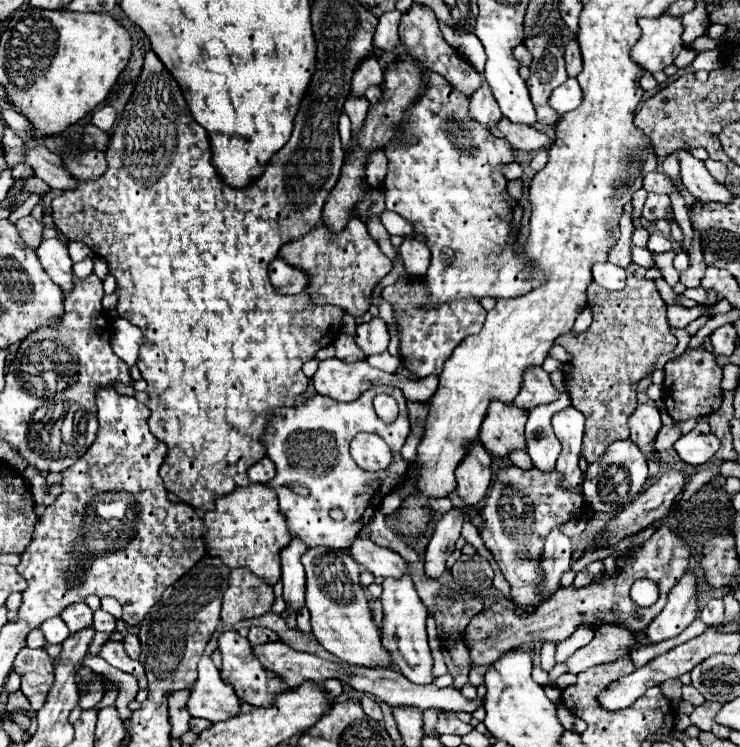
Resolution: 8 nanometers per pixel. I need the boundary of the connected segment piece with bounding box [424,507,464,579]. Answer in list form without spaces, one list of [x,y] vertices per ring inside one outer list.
[[[450,509],[448,513],[444,513],[434,527],[434,533],[430,537],[428,549],[426,549],[426,575],[436,579],[444,573],[444,563],[450,557],[450,553],[454,551],[454,543],[460,537],[464,525],[464,511],[462,509]]]

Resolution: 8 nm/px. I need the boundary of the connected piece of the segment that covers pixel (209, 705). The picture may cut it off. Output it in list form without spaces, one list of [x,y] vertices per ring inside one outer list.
[[[202,657],[198,663],[198,677],[192,683],[186,707],[192,717],[208,719],[212,723],[226,721],[240,713],[240,699],[232,685],[222,681],[220,671],[210,657]]]

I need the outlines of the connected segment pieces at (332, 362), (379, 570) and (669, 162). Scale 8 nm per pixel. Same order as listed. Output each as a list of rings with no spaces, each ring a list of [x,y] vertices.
[[[332,357],[320,361],[312,383],[320,395],[328,395],[336,401],[354,401],[372,385],[394,385],[394,375],[370,367],[366,361],[346,363]]]
[[[356,537],[350,545],[350,555],[378,577],[400,577],[404,573],[404,559],[392,549],[378,547],[370,539]]]
[[[668,155],[664,161],[662,161],[662,171],[670,177],[670,179],[676,179],[680,175],[680,167],[678,167],[678,161],[676,157]]]

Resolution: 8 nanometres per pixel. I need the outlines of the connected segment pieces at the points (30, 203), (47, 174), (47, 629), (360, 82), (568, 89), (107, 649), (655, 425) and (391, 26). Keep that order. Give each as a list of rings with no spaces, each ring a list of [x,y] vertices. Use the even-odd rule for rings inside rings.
[[[31,193],[22,205],[17,207],[14,211],[10,213],[10,222],[15,224],[18,219],[30,215],[34,206],[38,204],[40,200],[41,197],[39,195]]]
[[[42,143],[28,147],[24,151],[24,161],[32,167],[34,175],[46,181],[52,189],[72,189],[72,185],[76,185],[76,179],[62,169],[62,159]]]
[[[52,617],[52,619],[44,621],[40,625],[40,629],[42,629],[42,633],[44,633],[48,643],[62,643],[70,635],[68,627],[64,625],[64,621],[60,617]]]
[[[368,57],[368,61],[364,61],[364,65],[360,65],[360,69],[356,69],[356,77],[352,79],[352,93],[356,97],[364,97],[366,89],[370,85],[382,85],[384,81],[384,69],[378,63],[376,57]]]
[[[568,77],[560,87],[556,87],[550,95],[550,105],[556,113],[566,113],[566,111],[572,111],[580,105],[582,101],[582,91],[580,91],[580,85],[574,77]]]
[[[108,641],[108,643],[104,643],[104,647],[102,647],[102,651],[100,651],[100,657],[106,659],[112,667],[116,667],[116,669],[120,669],[120,671],[124,671],[124,673],[130,673],[130,675],[134,675],[134,677],[144,677],[144,667],[142,667],[142,663],[140,663],[140,661],[132,661],[132,659],[124,653],[124,649],[122,649],[122,645],[120,645],[118,641]]]
[[[638,405],[636,411],[630,415],[628,419],[630,425],[630,439],[642,449],[642,453],[650,459],[650,455],[654,453],[652,449],[652,441],[656,437],[656,433],[660,431],[662,423],[660,423],[660,411],[654,405]]]
[[[394,9],[394,11],[390,11],[390,13],[384,13],[384,15],[380,17],[380,23],[378,23],[376,33],[374,33],[374,45],[376,45],[380,51],[392,53],[392,51],[396,51],[396,47],[400,45],[400,35],[398,35],[400,17],[402,17],[402,13],[400,13],[398,9]]]

